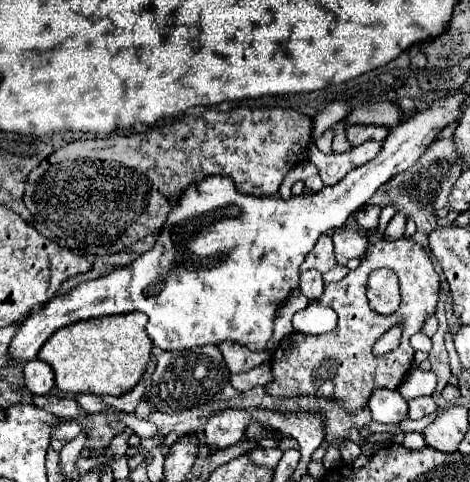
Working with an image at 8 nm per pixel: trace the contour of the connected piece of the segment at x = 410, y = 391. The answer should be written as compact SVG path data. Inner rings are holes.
M413 366L405 380L399 384L399 394L405 398L405 400L413 400L413 398L419 398L419 396L429 396L433 394L437 388L437 374L435 372L423 372L419 370L417 366Z

